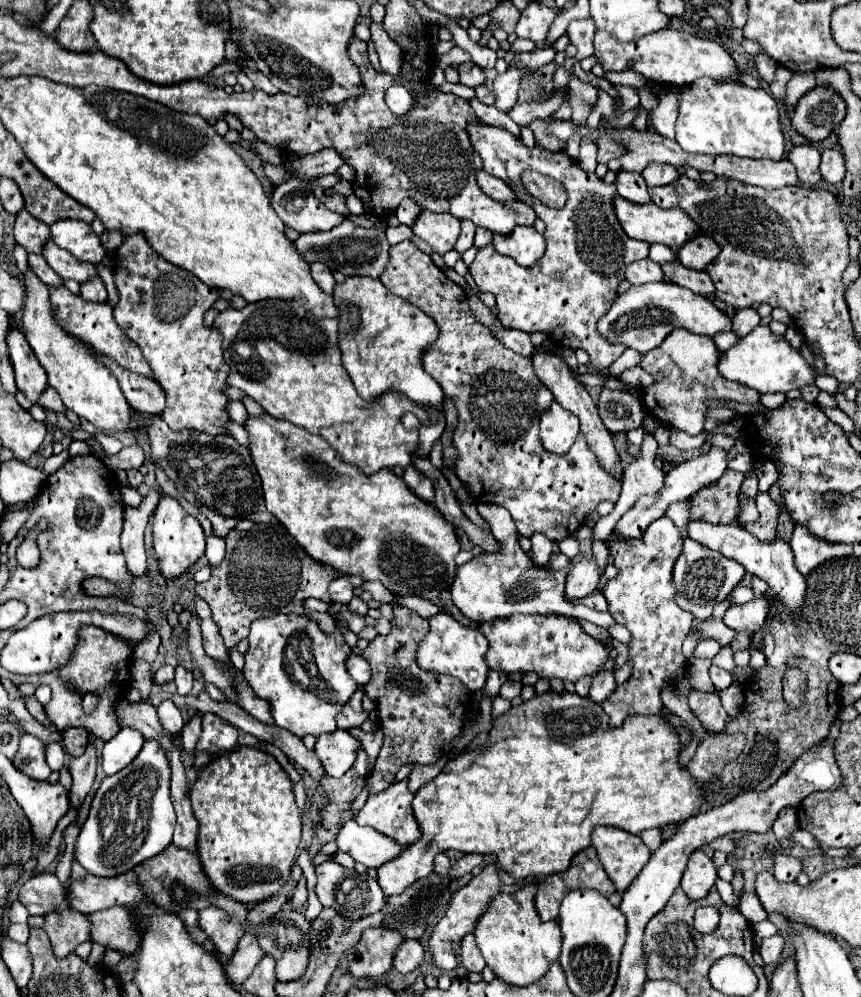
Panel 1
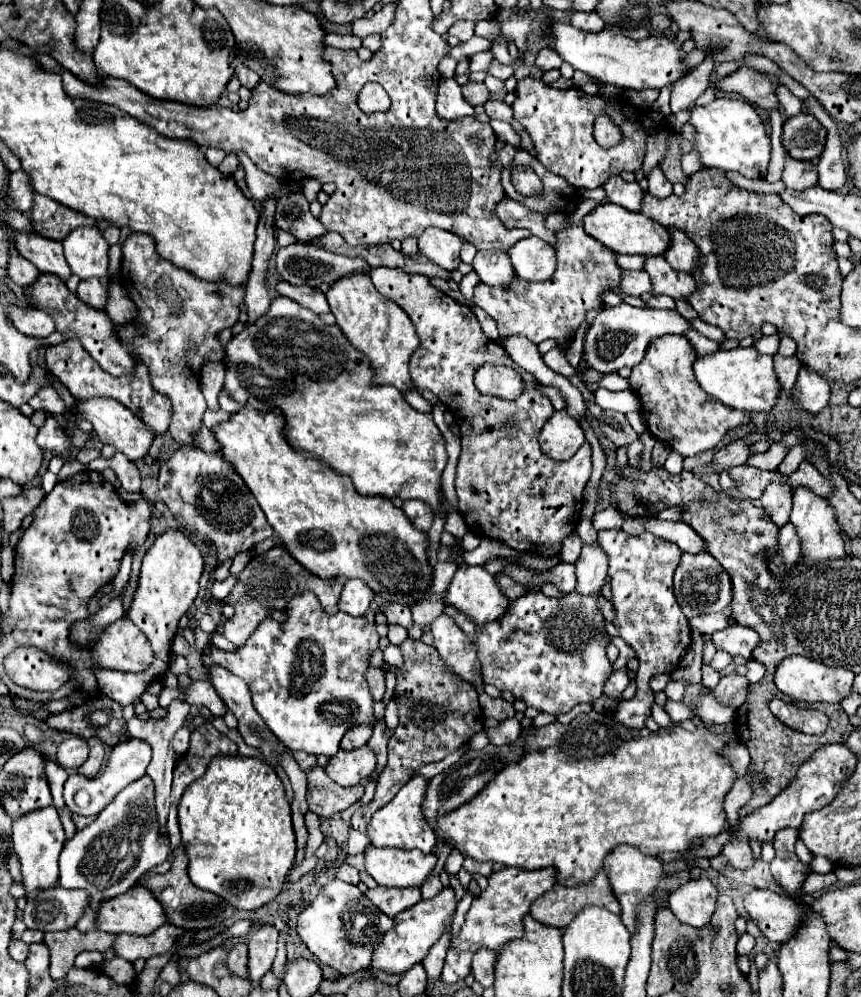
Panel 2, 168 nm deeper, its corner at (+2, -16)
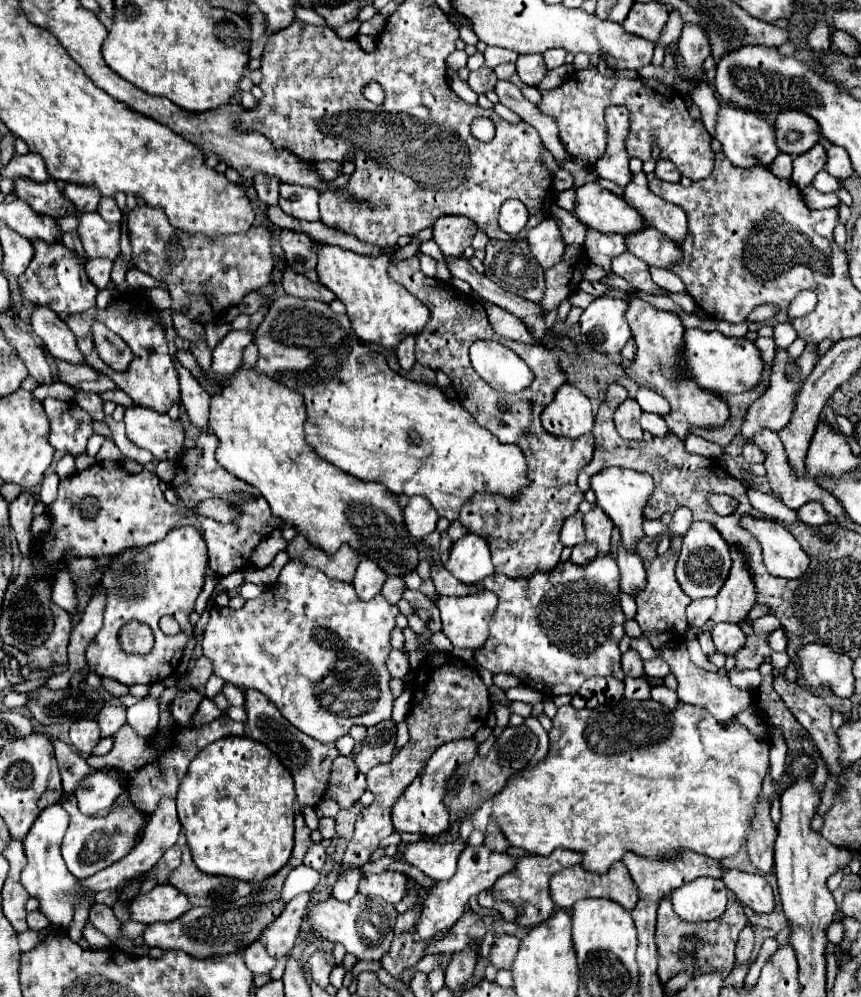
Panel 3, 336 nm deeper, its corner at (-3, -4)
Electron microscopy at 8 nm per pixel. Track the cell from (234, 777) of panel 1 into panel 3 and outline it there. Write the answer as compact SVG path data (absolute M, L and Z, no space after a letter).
M232 736L202 748L190 762L176 796L178 818L196 866L206 874L230 876L256 884L276 874L288 862L294 846L294 800L292 774L264 744L246 736Z

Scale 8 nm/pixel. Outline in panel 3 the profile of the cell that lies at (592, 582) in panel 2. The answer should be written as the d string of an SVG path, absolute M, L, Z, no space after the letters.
M596 506L584 514L584 528L586 528L586 540L594 542L598 546L598 552L608 554L614 524L600 506Z

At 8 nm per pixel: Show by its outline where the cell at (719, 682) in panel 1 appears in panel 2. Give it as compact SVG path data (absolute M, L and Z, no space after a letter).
M703 664L703 684L709 688L709 690L713 690L715 688L715 684L719 684L719 672L717 670L713 670L711 666L705 666Z

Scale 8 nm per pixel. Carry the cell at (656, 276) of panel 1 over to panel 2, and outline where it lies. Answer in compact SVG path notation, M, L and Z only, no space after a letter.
M623 270L623 278L621 278L621 286L623 294L627 296L641 296L641 294L653 294L653 286L651 286L651 278L647 276L645 270Z

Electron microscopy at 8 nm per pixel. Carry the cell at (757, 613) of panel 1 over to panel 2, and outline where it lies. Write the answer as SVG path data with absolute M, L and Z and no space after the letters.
M739 624L727 626L725 630L715 632L711 638L713 638L713 644L717 650L725 650L731 656L739 654L743 658L751 658L753 648L761 642L759 634L753 628L739 626Z

